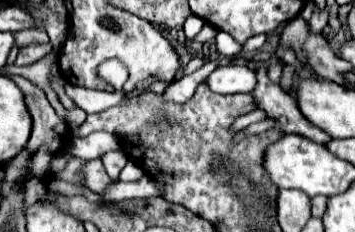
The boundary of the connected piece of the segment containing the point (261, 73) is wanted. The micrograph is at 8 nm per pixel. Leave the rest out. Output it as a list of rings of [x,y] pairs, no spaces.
[[[262,65],[258,71],[258,85],[252,91],[256,105],[260,109],[264,109],[268,113],[270,119],[276,121],[276,127],[282,129],[284,133],[296,133],[302,137],[312,139],[314,143],[330,143],[332,137],[328,133],[324,133],[322,129],[318,129],[316,125],[312,125],[298,109],[298,103],[292,95],[284,93],[280,89],[278,83],[274,83],[268,77],[268,67]]]

